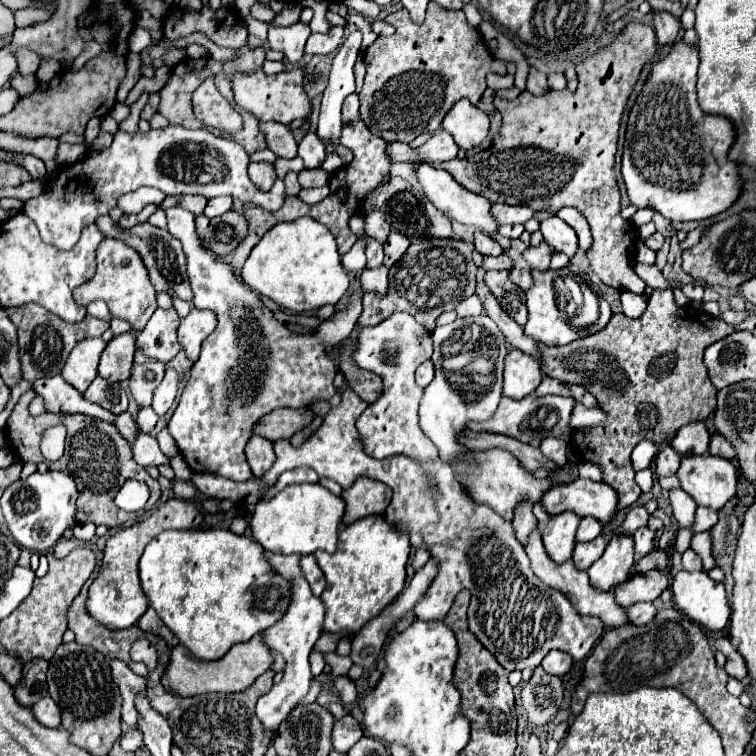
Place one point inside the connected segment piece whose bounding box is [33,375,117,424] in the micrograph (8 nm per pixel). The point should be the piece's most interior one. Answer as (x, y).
(59, 396)

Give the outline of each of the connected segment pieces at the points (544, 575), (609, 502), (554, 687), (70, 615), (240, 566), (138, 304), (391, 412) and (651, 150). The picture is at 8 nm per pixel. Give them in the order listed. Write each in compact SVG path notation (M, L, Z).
M535 531L535 535L531 537L531 543L527 543L525 553L527 553L529 561L531 561L531 569L535 571L535 575L537 575L543 583L547 583L549 587L555 587L555 589L563 591L563 595L567 595L567 599L571 601L571 605L575 607L575 611L577 611L579 615L593 615L593 617L599 617L599 619L603 621L605 629L623 627L623 625L629 625L629 623L631 623L629 617L627 617L627 611L615 603L613 593L595 591L595 589L591 587L591 583L589 583L587 573L585 573L585 571L579 571L579 569L573 565L571 559L565 561L565 563L555 563L555 561L547 555L547 551L545 551L545 547L543 547L543 543L541 543L541 533L539 533L539 531Z
M579 477L563 487L553 487L553 491L547 491L541 505L549 511L549 515L573 511L575 515L585 517L589 513L603 525L609 525L617 515L619 495L607 483L595 483Z
M535 667L531 679L523 683L521 703L527 711L529 721L535 727L547 725L563 703L563 683L559 677L549 675L543 667Z
M87 585L81 589L81 595L71 603L67 609L67 621L69 629L75 633L75 641L79 645L87 645L103 653L107 659L121 659L129 663L129 647L135 639L143 637L143 631L139 631L137 625L121 631L105 629L103 625L93 623L93 619L87 615L83 603L87 597Z
M229 529L166 530L143 551L139 577L149 605L197 659L221 659L231 645L269 627L289 603L285 579L261 555L263 547Z
M103 239L103 243L97 247L97 271L91 281L75 289L73 299L77 305L89 305L95 299L105 301L111 315L127 321L135 331L143 331L145 323L157 309L157 295L139 253L115 239Z
M395 313L391 319L375 327L363 327L359 337L359 347L355 351L355 363L361 369L369 369L383 379L383 395L371 403L357 421L357 429L363 437L365 451L375 459L385 459L389 455L405 455L415 459L419 465L437 459L435 445L423 433L419 425L419 403L423 397L423 387L415 383L415 369L423 363L425 355L431 355L433 343L431 333L419 327L415 319L407 313Z
M683 41L675 43L665 59L653 63L653 71L629 113L625 133L623 179L627 195L637 209L649 207L669 221L699 221L713 217L729 209L741 193L737 165L727 159L727 151L733 143L735 131L729 119L717 115L703 115L703 111L699 111L695 95L697 65L697 47L687 47Z

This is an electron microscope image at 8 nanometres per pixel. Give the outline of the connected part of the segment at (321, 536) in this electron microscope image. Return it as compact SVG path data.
M319 483L309 485L289 485L275 499L259 501L255 513L251 517L251 533L253 537L271 553L297 553L309 555L315 551L333 553L337 549L339 523L345 515L345 501Z

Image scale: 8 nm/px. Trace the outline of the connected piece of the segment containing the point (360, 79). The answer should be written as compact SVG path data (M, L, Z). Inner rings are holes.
M359 54L357 58L359 59L356 61L354 65L354 76L356 87L358 87L358 94L359 94L363 87L364 77L366 74L366 67L364 64L363 55Z

